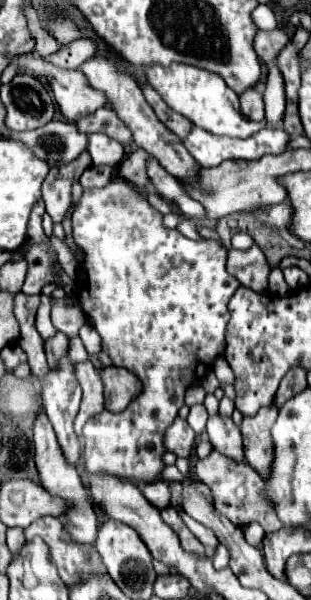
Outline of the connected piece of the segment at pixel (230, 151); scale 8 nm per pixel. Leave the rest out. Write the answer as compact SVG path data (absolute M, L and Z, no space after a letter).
M193 127L183 143L185 143L187 151L193 155L193 159L201 167L217 167L217 165L221 165L227 159L247 159L247 161L253 161L253 159L261 159L263 155L279 155L279 153L283 153L287 149L289 135L287 135L287 131L283 131L279 127L265 127L265 129L261 129L259 133L255 133L255 135L247 137L247 139L231 139L231 137L211 135L211 133L203 131L201 127Z

